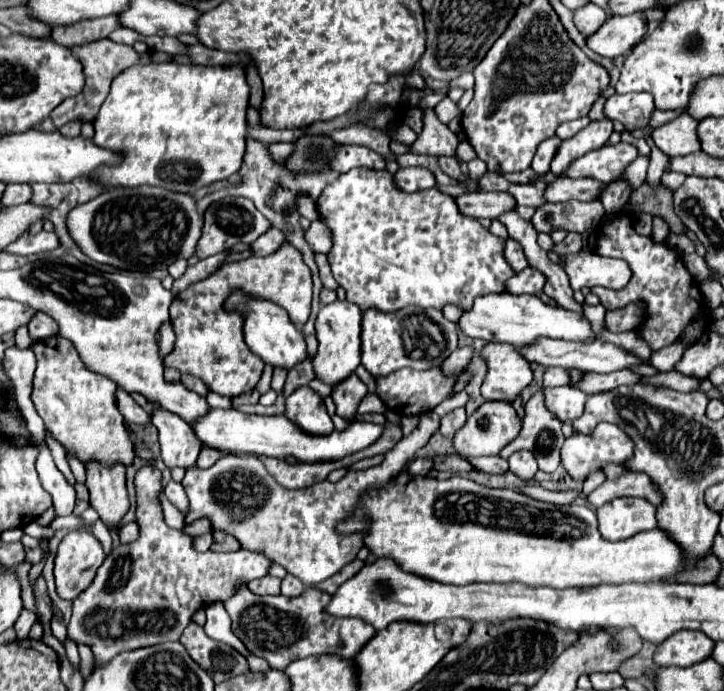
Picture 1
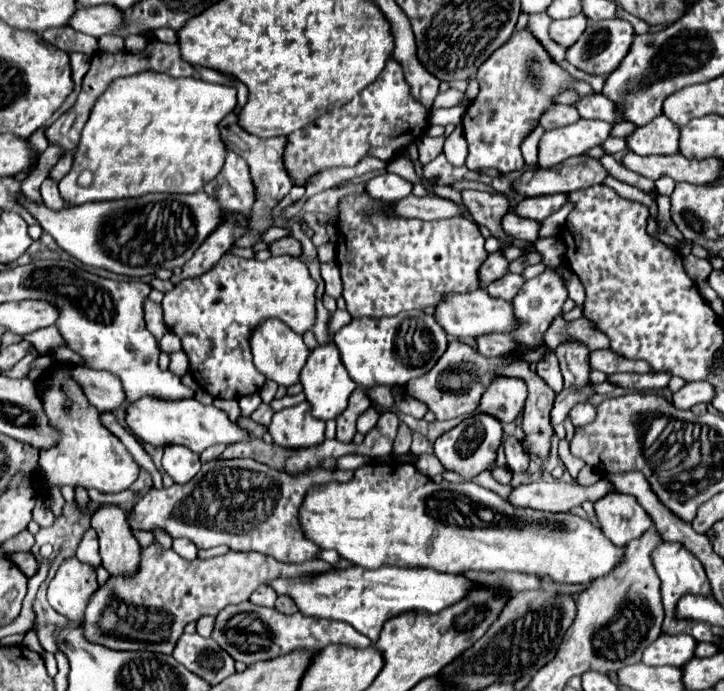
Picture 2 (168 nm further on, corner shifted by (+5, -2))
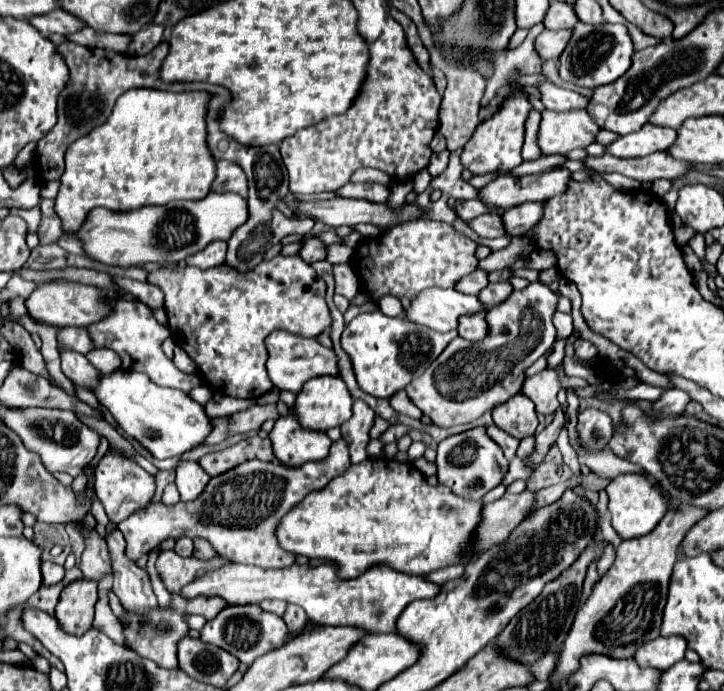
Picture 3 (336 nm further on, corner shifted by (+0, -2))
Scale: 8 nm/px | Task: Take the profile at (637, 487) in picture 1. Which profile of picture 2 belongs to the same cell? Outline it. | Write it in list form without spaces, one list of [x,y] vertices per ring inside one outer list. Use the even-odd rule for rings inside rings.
[[[561,480],[531,482],[513,488],[507,500],[511,500],[511,504],[515,504],[517,508],[535,508],[543,512],[569,512],[573,506],[581,506],[585,500],[595,502],[611,490],[613,486],[607,480],[599,480],[593,486],[579,486],[577,482],[565,484]]]

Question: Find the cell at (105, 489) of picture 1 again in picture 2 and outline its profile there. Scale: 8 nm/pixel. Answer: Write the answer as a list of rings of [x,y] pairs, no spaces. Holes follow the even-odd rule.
[[[103,506],[93,514],[91,526],[99,534],[103,568],[111,576],[133,576],[139,568],[141,546],[131,534],[125,512],[115,506]]]

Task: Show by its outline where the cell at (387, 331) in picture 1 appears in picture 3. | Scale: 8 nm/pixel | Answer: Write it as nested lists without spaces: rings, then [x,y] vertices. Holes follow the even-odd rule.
[[[380,310],[356,316],[342,332],[340,344],[350,356],[358,386],[378,398],[390,398],[394,392],[406,388],[414,378],[422,376],[424,370],[442,354],[452,338],[458,334],[440,334],[432,328],[424,328],[408,320],[406,316],[386,316]]]

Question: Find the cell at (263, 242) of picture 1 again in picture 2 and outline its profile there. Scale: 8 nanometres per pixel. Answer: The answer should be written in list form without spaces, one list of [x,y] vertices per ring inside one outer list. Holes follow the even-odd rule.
[[[287,236],[287,238],[281,238],[281,240],[273,242],[273,244],[269,246],[269,250],[273,252],[273,256],[279,256],[279,254],[301,256],[301,242],[295,240],[293,236]]]

